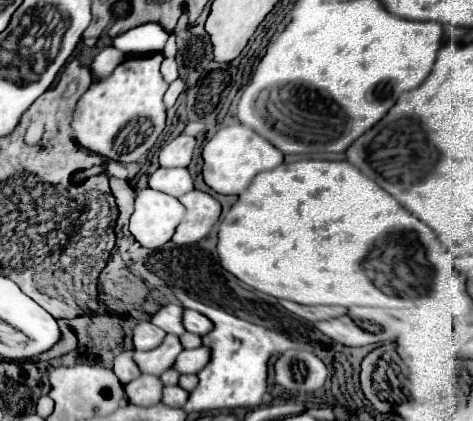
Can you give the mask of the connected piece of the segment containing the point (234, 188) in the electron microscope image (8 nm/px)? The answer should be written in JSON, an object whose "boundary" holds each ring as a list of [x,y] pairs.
{"boundary":[[[236,123],[236,125],[220,129],[202,147],[202,161],[204,161],[202,179],[212,191],[222,193],[222,195],[240,195],[250,185],[254,175],[282,165],[284,155],[278,153],[274,145],[270,145],[264,137],[254,133],[250,127]]]}

